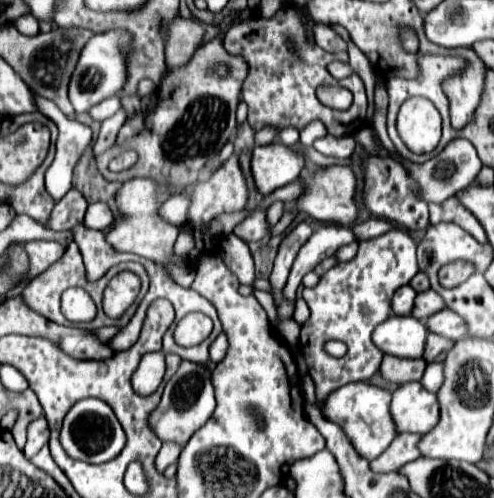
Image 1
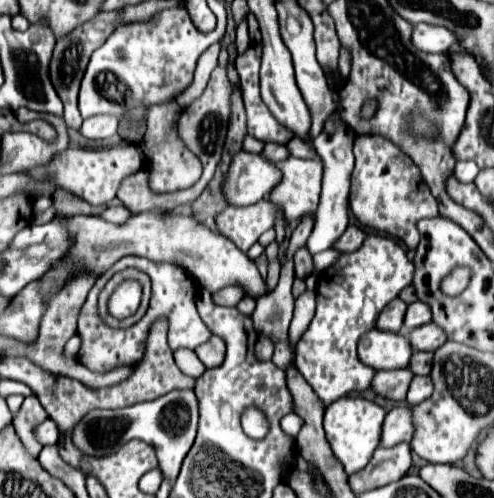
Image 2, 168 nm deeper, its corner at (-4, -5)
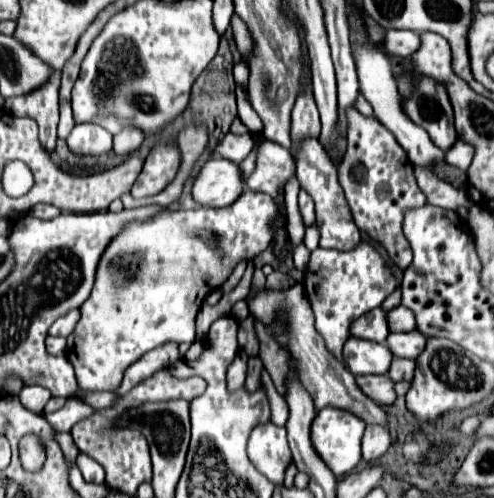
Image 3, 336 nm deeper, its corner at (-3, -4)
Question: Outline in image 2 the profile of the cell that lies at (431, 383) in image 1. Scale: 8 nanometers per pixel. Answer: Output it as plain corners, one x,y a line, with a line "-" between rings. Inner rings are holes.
416,376
410,384
410,392
406,396
408,404
420,404
432,392
432,378
430,376

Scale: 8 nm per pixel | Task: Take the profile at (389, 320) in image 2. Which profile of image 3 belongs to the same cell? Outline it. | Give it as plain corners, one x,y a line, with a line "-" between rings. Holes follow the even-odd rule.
381,307
369,311
369,315
361,315
361,319
355,319
353,325
349,327
351,337
357,339
367,339
375,343
385,343
389,335
389,327
385,323
385,311

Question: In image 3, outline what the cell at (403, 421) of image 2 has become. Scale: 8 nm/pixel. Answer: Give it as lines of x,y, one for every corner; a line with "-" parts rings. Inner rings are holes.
369,425
365,429
363,441
361,441
361,453
363,461
373,461
379,459
391,445
391,435
389,429
383,425

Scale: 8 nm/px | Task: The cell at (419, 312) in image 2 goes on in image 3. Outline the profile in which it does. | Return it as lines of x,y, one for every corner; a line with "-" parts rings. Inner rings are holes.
395,307
387,313
387,325
389,325
389,331
401,331
401,333
407,333
407,331
413,331
415,329
415,319
413,319
413,311
409,311
407,307

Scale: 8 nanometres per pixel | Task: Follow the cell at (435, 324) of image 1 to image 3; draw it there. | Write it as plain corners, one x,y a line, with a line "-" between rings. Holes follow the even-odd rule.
415,331
409,333
389,333
385,345
389,347
389,351
395,357
403,357
403,359
415,359
423,347
425,347
425,335

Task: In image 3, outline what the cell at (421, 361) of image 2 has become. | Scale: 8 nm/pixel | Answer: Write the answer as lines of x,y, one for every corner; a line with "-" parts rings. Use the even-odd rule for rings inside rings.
393,359
387,375
395,383
397,381
411,381
413,367
415,367
415,361
409,361
409,359

